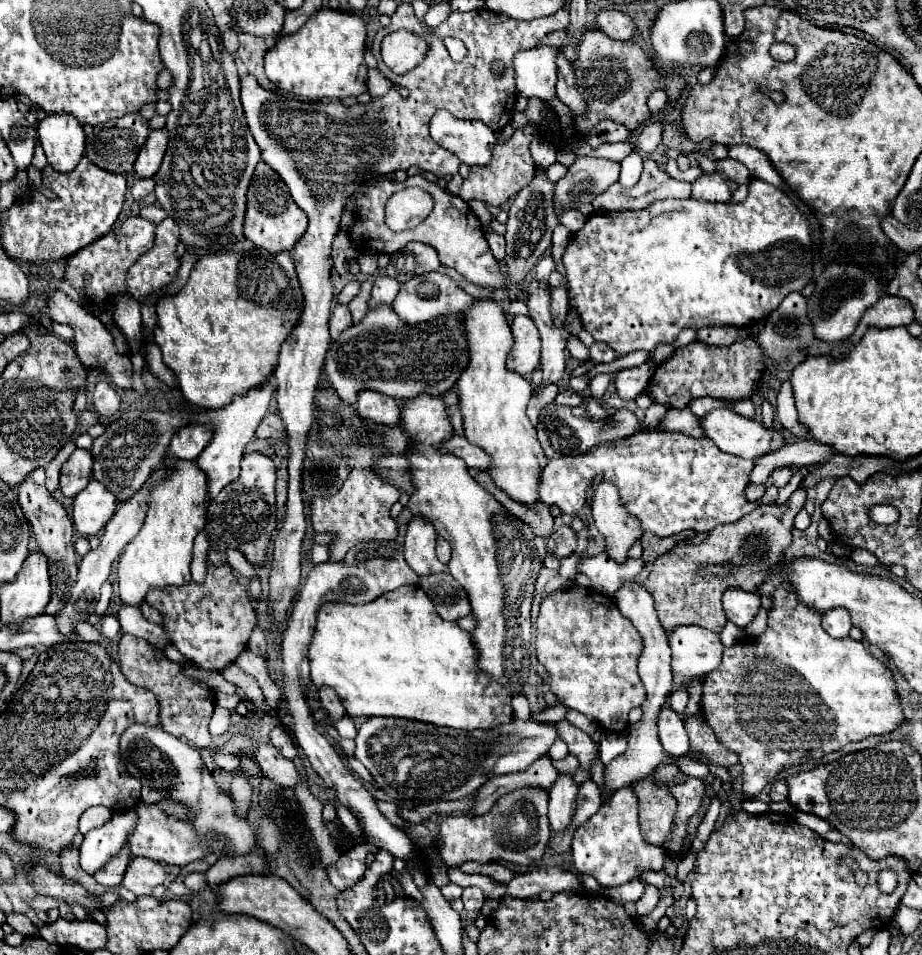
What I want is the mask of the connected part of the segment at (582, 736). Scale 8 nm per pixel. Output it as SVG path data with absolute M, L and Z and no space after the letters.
M562 720L556 724L560 738L568 744L570 754L574 754L580 760L580 766L586 772L592 772L594 760L598 760L598 744L582 730L568 724L568 720Z

